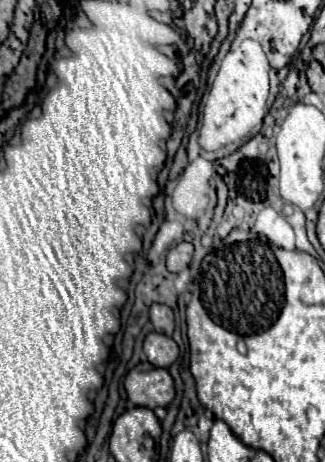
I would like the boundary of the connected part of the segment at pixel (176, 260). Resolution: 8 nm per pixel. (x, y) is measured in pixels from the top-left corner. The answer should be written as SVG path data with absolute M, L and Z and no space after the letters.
M177 243L173 249L167 253L167 269L173 273L179 273L189 267L193 259L193 245L191 243Z

